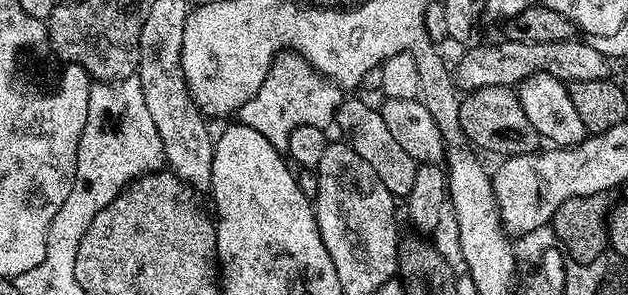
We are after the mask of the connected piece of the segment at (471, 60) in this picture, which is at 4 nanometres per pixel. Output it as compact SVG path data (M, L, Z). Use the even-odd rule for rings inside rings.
M575 37L553 43L528 43L502 39L499 40L500 43L482 45L466 52L454 71L454 77L464 93L479 90L480 87L514 87L538 73L550 74L567 83L589 79L607 80L611 76L609 58L592 47L587 40L582 40Z

